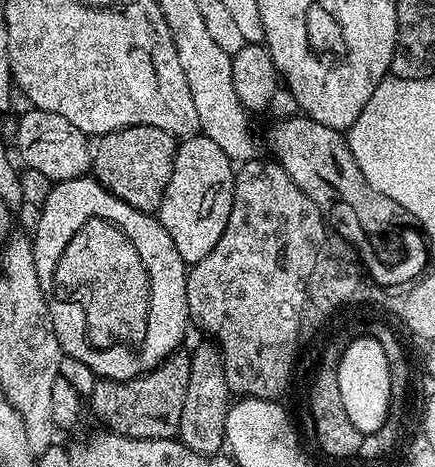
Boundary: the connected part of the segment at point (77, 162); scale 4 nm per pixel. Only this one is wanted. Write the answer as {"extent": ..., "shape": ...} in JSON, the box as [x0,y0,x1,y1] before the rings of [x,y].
{"extent":[17,107,93,182],"shape":[[[30,107],[28,111],[22,114],[21,121],[17,124],[17,152],[21,155],[21,164],[31,170],[39,170],[52,182],[77,180],[80,176],[86,175],[93,162],[90,137],[86,136],[83,130],[79,130],[79,126],[71,126],[71,122],[67,122],[67,118],[59,118],[59,114],[35,107]]]}

